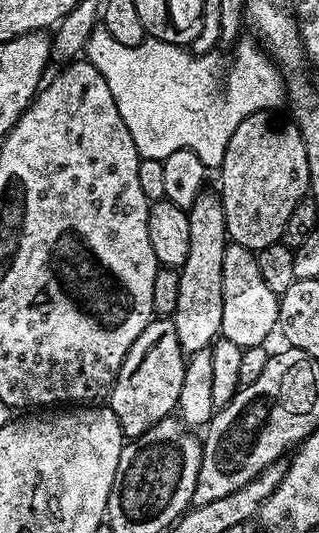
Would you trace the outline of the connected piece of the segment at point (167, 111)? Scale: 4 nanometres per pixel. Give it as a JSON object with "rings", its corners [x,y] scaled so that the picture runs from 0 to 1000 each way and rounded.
{"rings":[[[323,51],[285,58],[260,107],[292,120],[323,148],[335,148],[348,186],[361,186],[361,201],[373,201],[373,216],[386,216],[386,231],[398,231],[411,261],[423,261],[433,295],[514,302],[524,291],[549,291],[549,283],[596,280],[624,291],[624,298],[636,298],[646,319],[680,321],[693,315],[693,300],[712,283],[712,268],[724,268],[737,238],[749,238],[774,216],[868,208],[900,189],[900,152],[884,131],[828,90],[790,68],[777,68],[759,68],[727,94],[730,116],[705,137],[705,152],[665,105],[621,103],[583,96],[571,86],[476,73],[423,88],[386,88],[386,81],[348,73]]]}

